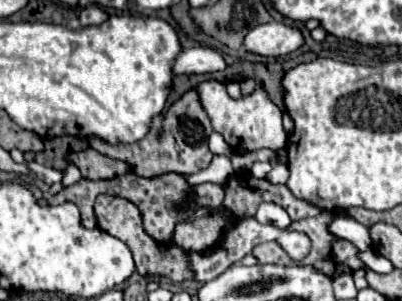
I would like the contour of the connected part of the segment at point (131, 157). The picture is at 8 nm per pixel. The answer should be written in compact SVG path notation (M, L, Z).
M189 89L187 93L183 93L181 99L177 99L169 109L167 115L163 119L163 137L151 139L151 137L143 137L137 143L107 143L95 135L89 137L89 145L93 149L97 149L99 153L107 155L107 157L115 157L115 159L123 159L131 165L131 169L141 175L141 177L149 177L149 175L161 175L159 171L203 171L207 169L207 165L211 163L213 153L207 147L207 137L211 135L211 121L207 117L205 107L201 105L199 93L195 89Z

